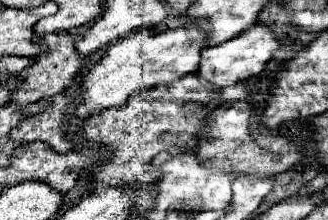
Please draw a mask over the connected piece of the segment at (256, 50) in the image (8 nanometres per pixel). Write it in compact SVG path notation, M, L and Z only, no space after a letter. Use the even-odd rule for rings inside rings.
M255 23L235 39L229 39L221 45L203 49L203 57L199 63L199 75L205 83L215 87L227 87L237 81L245 81L249 77L257 77L265 65L275 57L275 53L281 49L281 41L275 37L273 29L265 23Z

